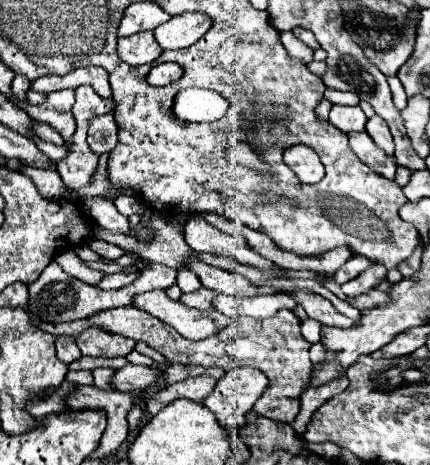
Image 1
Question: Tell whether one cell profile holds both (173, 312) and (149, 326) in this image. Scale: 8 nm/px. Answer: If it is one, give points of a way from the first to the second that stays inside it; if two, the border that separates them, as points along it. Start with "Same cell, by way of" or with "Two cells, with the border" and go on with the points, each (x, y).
Two cells, with the border (133, 304), (138, 309), (147, 311), (150, 315), (161, 319), (170, 327), (173, 327), (182, 337), (195, 342), (202, 340)

